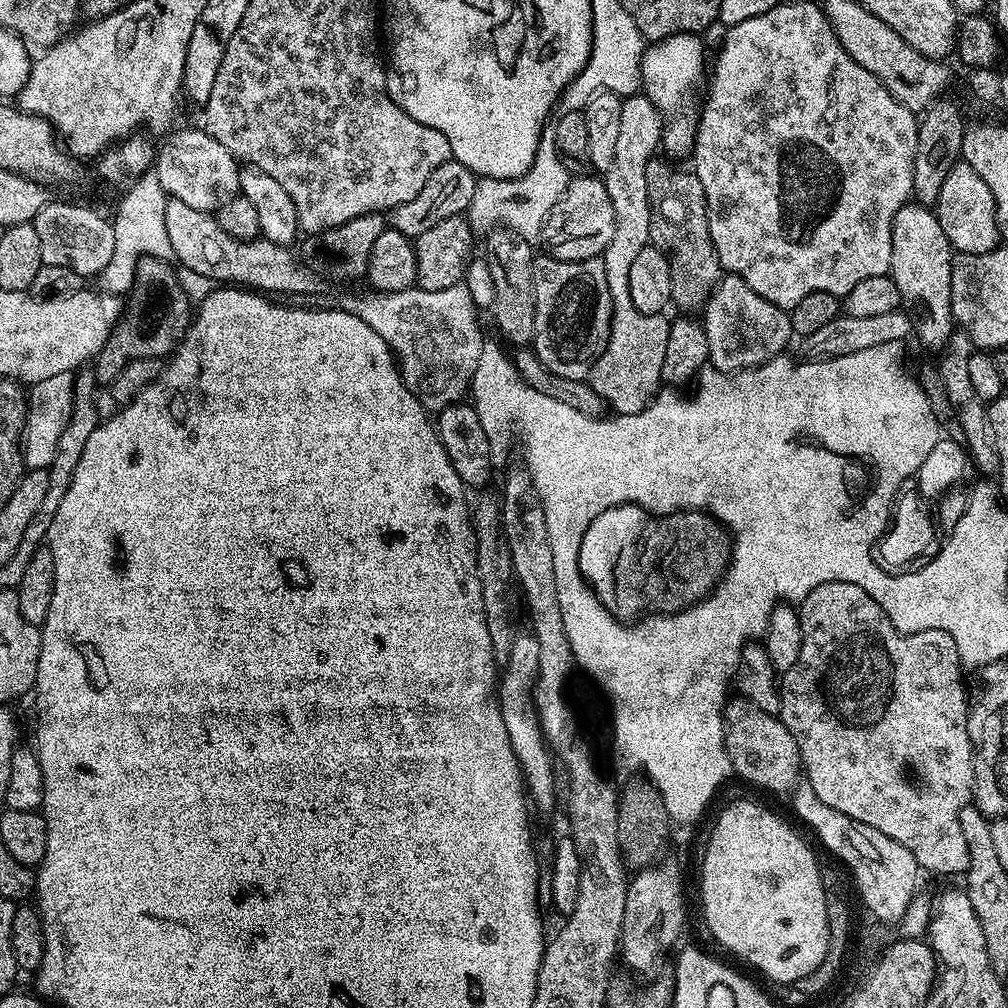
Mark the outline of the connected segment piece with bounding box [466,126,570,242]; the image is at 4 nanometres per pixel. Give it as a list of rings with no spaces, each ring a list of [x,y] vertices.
[[[545,127],[538,142],[538,150],[534,154],[534,162],[526,174],[513,180],[477,179],[474,186],[474,198],[470,198],[470,206],[466,219],[473,233],[487,234],[494,228],[509,228],[523,240],[539,241],[540,231],[554,202],[562,198],[570,179],[566,166],[562,166],[562,158],[558,158],[558,150],[554,146],[554,127]]]

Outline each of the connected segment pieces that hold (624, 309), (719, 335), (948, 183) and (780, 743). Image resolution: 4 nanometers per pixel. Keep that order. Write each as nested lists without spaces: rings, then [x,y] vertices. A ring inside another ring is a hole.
[[[643,94],[626,96],[622,99],[622,114],[618,114],[618,147],[614,149],[614,166],[603,177],[606,190],[610,194],[610,206],[614,206],[614,238],[602,253],[606,270],[606,286],[610,286],[612,299],[612,329],[608,335],[608,344],[594,362],[588,373],[587,383],[604,399],[616,416],[639,414],[651,402],[662,388],[662,358],[666,358],[666,334],[670,323],[667,315],[642,314],[638,306],[630,299],[630,265],[634,257],[648,246],[650,234],[650,198],[647,196],[646,166],[657,155],[661,147],[662,114]]]
[[[724,274],[715,286],[715,295],[720,296],[745,296],[748,304],[752,309],[749,312],[708,312],[705,311],[702,316],[706,342],[708,343],[708,364],[713,368],[723,372],[742,372],[746,368],[756,368],[766,361],[774,359],[775,356],[781,355],[788,344],[788,339],[793,339],[792,317],[787,311],[770,302],[761,296],[753,296],[750,286],[742,282],[742,278],[731,274]]]
[[[957,162],[946,174],[934,211],[942,231],[957,253],[986,254],[994,251],[1001,243],[994,194],[990,186],[986,186],[986,182],[978,178],[978,170],[968,164]]]
[[[743,698],[729,699],[724,709],[724,748],[728,752],[731,771],[736,772],[748,784],[757,784],[768,792],[791,793],[802,776],[800,751],[794,742],[794,734],[786,730],[779,715],[758,710]]]

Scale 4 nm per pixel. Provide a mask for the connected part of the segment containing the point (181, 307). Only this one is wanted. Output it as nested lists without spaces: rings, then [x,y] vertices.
[[[159,254],[141,255],[135,261],[135,287],[123,305],[115,330],[94,361],[97,385],[111,385],[124,367],[138,358],[160,360],[171,357],[187,334],[193,315],[193,301],[189,300],[186,290],[182,290],[176,268]]]

